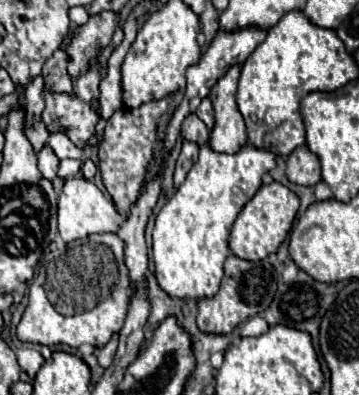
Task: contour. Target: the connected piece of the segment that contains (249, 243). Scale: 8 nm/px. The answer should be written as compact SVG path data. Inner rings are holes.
M270 182L260 186L260 190L252 196L252 200L238 214L232 234L230 234L230 250L244 260L264 260L268 254L276 252L278 246L286 240L292 230L300 200L298 196L280 182Z

